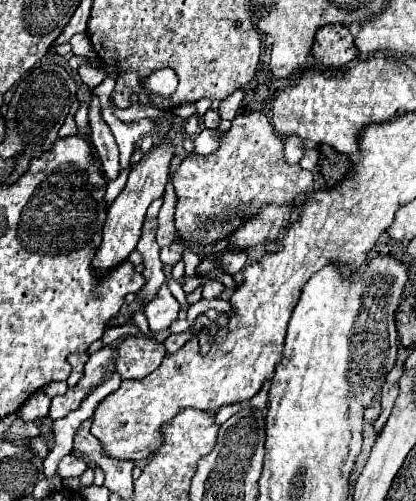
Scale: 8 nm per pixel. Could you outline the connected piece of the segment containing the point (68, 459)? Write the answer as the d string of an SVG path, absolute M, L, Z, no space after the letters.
M65 455L61 461L59 461L59 467L57 467L57 475L63 477L63 479L69 479L69 477L81 477L87 469L87 463L85 461L79 461L75 455Z

